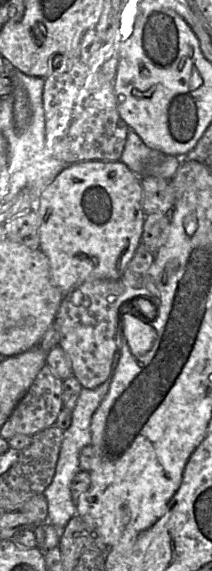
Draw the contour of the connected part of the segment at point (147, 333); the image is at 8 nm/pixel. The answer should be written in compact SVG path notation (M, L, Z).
M130 313L121 315L123 334L134 356L144 355L153 345L156 338L155 329Z

